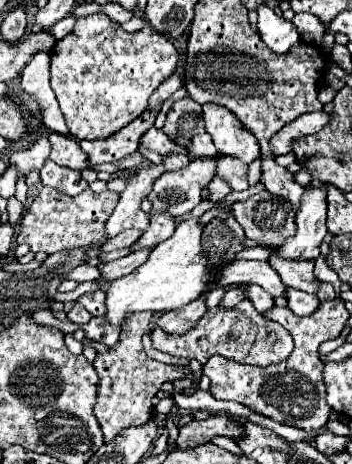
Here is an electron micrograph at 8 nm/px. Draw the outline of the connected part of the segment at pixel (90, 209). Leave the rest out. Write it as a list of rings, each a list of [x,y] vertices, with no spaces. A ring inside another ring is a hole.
[[[43,187],[41,193],[23,213],[23,219],[19,223],[17,243],[27,243],[33,253],[37,251],[55,253],[73,247],[85,247],[91,243],[105,243],[105,221],[113,213],[117,201],[119,201],[119,193],[113,191],[95,193],[87,189],[77,197],[69,197],[65,193],[57,193],[55,189]]]

